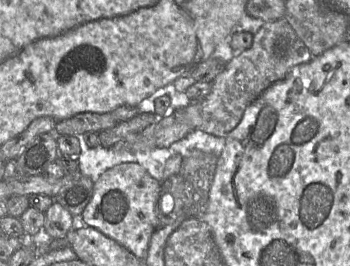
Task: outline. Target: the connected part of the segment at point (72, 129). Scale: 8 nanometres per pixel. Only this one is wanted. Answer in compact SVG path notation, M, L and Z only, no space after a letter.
M82 112L72 117L57 120L54 128L55 136L74 135L81 136L86 132L101 132L114 127L117 123L111 112L94 113Z

